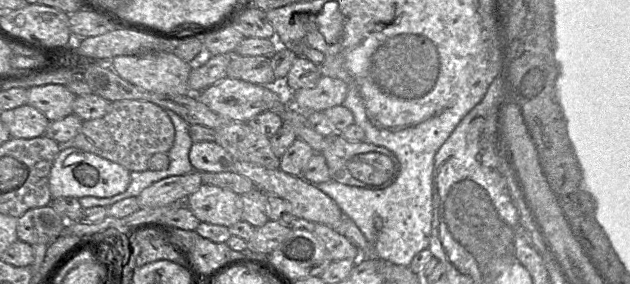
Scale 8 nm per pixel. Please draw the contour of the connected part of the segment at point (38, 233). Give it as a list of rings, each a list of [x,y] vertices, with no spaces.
[[[51,206],[32,208],[17,220],[18,239],[30,245],[50,244],[66,226],[66,220]]]

